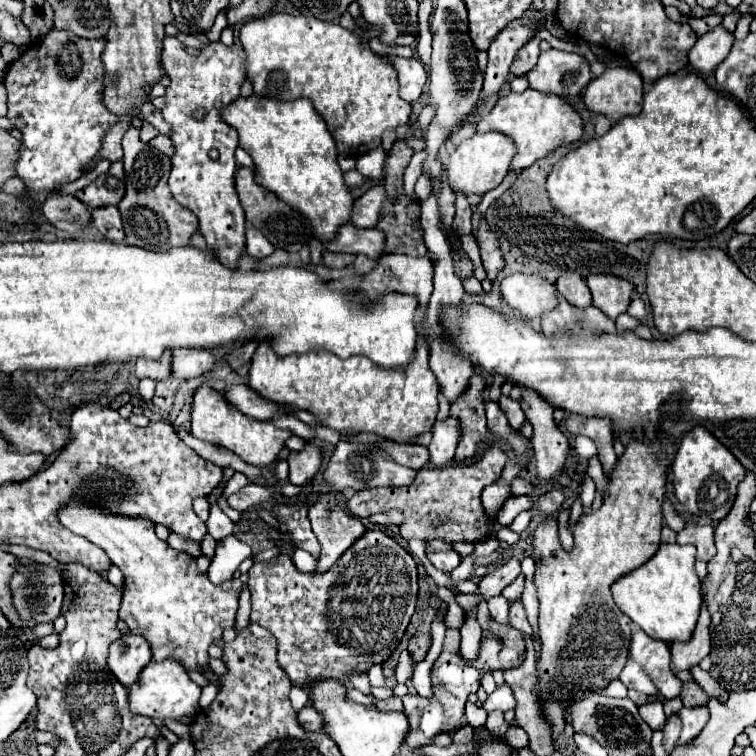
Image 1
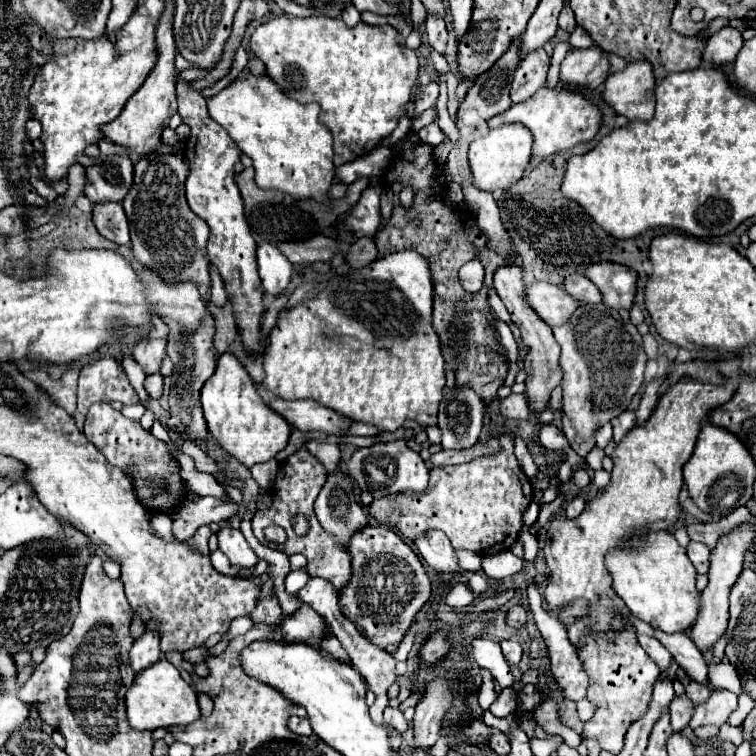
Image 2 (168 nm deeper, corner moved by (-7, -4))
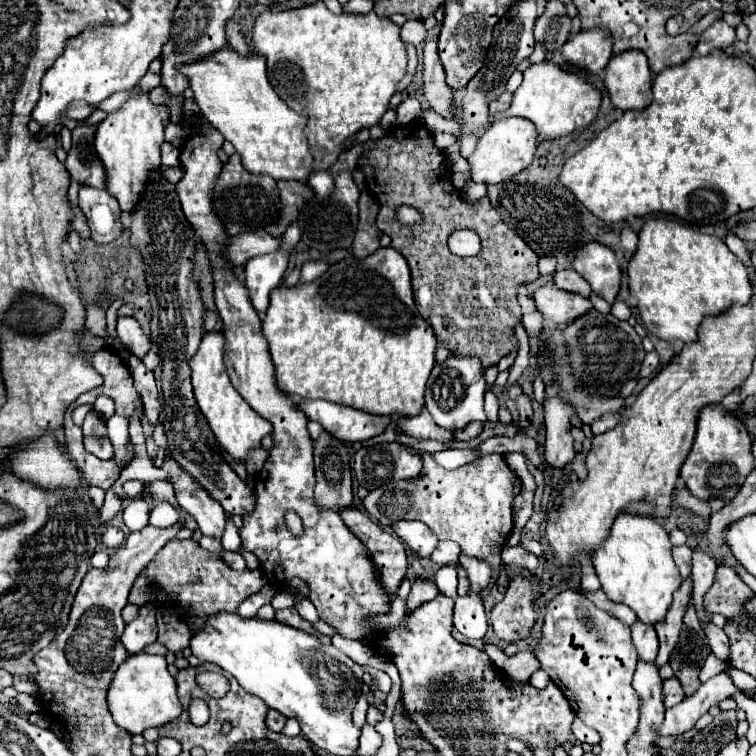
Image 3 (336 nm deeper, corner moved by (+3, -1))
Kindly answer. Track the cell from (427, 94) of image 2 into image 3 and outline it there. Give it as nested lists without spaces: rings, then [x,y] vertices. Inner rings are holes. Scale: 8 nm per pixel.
[[[410,96],[406,98],[398,108],[396,108],[396,124],[406,125],[406,122],[412,122],[414,118],[420,118],[422,114],[422,108],[420,108],[420,100]]]

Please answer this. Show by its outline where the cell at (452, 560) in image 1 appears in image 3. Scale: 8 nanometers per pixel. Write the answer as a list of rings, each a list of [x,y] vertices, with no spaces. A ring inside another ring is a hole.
[[[400,520],[400,522],[394,522],[392,524],[392,530],[420,558],[430,558],[430,554],[438,546],[436,536],[422,522],[406,522],[406,520]]]

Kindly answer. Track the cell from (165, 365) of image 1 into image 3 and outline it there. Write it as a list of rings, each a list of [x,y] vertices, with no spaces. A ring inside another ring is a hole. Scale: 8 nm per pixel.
[[[120,316],[116,330],[118,330],[118,336],[120,336],[122,344],[124,344],[132,354],[136,354],[138,358],[144,358],[144,354],[150,350],[152,342],[150,342],[150,338],[142,332],[138,320],[136,320],[136,318]]]

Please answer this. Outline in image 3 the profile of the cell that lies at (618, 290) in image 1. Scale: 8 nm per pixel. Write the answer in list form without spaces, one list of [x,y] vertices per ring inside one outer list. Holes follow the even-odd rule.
[[[588,242],[578,250],[572,264],[574,270],[582,278],[586,278],[586,282],[598,296],[602,296],[610,304],[616,300],[622,274],[614,250],[600,242]]]

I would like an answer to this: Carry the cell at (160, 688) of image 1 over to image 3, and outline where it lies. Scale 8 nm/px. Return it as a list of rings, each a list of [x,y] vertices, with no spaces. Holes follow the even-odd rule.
[[[146,652],[130,654],[126,662],[116,670],[108,688],[108,708],[118,726],[132,734],[142,734],[146,728],[162,726],[180,716],[182,706],[176,696],[176,680],[166,668],[164,656],[152,656]]]

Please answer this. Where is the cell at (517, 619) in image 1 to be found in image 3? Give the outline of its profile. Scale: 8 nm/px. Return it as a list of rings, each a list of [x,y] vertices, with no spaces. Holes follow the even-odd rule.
[[[518,572],[510,578],[504,600],[496,604],[490,616],[494,634],[504,642],[518,642],[532,634],[538,620],[538,606],[530,580],[524,574]]]

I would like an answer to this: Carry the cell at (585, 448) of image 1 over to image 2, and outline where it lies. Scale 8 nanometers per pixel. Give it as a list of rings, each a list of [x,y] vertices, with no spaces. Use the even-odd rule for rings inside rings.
[[[610,425],[600,427],[600,429],[598,429],[598,433],[596,433],[596,447],[604,449],[610,441],[612,441],[612,427],[610,427]]]

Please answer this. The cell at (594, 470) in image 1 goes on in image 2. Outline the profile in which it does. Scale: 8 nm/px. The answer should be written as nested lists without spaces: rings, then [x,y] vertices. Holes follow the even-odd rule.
[[[594,447],[594,449],[586,455],[586,461],[588,461],[588,465],[590,465],[594,471],[600,471],[600,469],[602,469],[602,459],[604,459],[604,451],[598,449],[598,447]]]

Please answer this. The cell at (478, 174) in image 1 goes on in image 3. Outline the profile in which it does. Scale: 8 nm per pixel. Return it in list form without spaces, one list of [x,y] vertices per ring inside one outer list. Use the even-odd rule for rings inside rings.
[[[502,118],[492,124],[480,138],[474,154],[468,158],[472,180],[474,182],[484,182],[484,184],[498,184],[504,180],[510,180],[518,172],[530,166],[534,152],[538,144],[538,134],[536,126],[524,118]]]

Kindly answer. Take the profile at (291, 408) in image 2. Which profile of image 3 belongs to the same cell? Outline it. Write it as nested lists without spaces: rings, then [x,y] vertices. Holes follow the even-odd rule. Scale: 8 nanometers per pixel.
[[[304,400],[304,404],[300,404],[300,410],[310,420],[320,422],[330,434],[348,442],[370,440],[392,424],[392,418],[376,418],[376,414],[370,416],[356,408],[326,400]]]

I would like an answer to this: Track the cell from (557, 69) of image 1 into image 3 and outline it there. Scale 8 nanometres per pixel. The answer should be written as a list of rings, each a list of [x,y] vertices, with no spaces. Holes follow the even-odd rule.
[[[602,26],[580,30],[564,44],[562,54],[574,66],[598,74],[612,58],[612,36]]]

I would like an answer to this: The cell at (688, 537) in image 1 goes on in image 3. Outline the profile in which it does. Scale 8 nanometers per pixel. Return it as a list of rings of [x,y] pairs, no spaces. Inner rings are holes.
[[[676,546],[676,548],[672,548],[672,558],[674,558],[674,562],[676,562],[676,566],[678,566],[678,570],[680,570],[680,576],[682,578],[688,578],[690,576],[690,572],[692,572],[692,548],[690,546]]]

